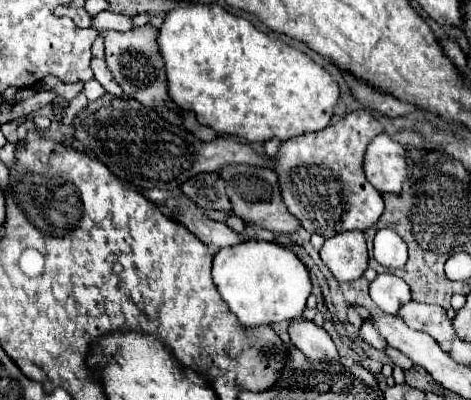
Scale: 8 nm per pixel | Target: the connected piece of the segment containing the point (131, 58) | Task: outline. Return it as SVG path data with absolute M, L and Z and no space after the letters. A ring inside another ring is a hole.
M151 24L143 28L135 28L129 32L105 32L105 64L111 70L115 82L123 88L123 92L135 100L139 100L145 108L167 108L169 92L167 92L167 74L165 62L157 46L159 30Z

